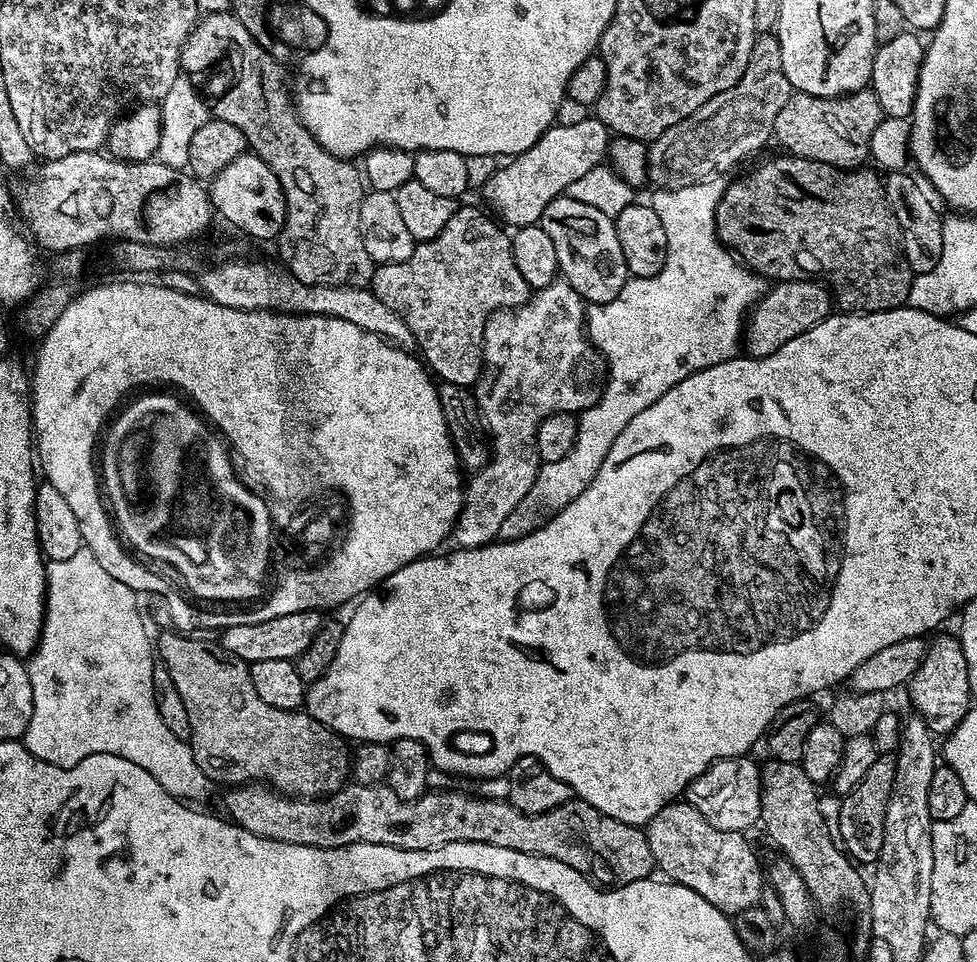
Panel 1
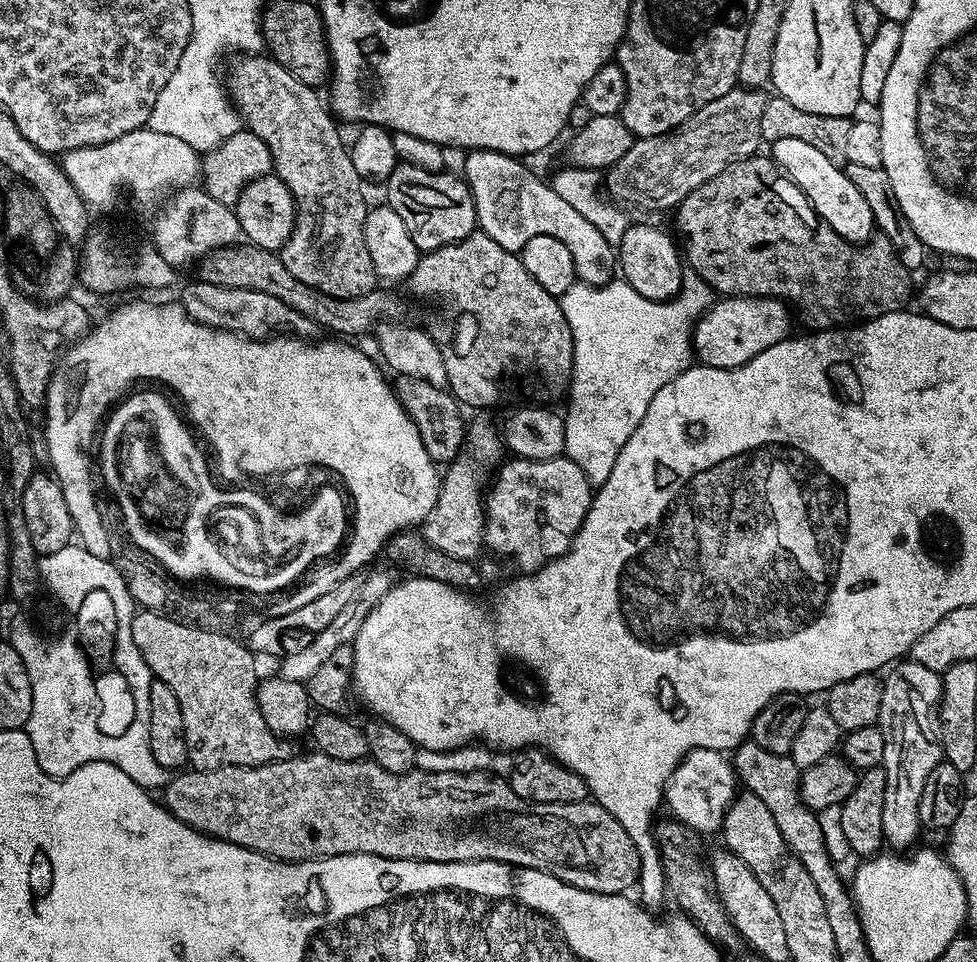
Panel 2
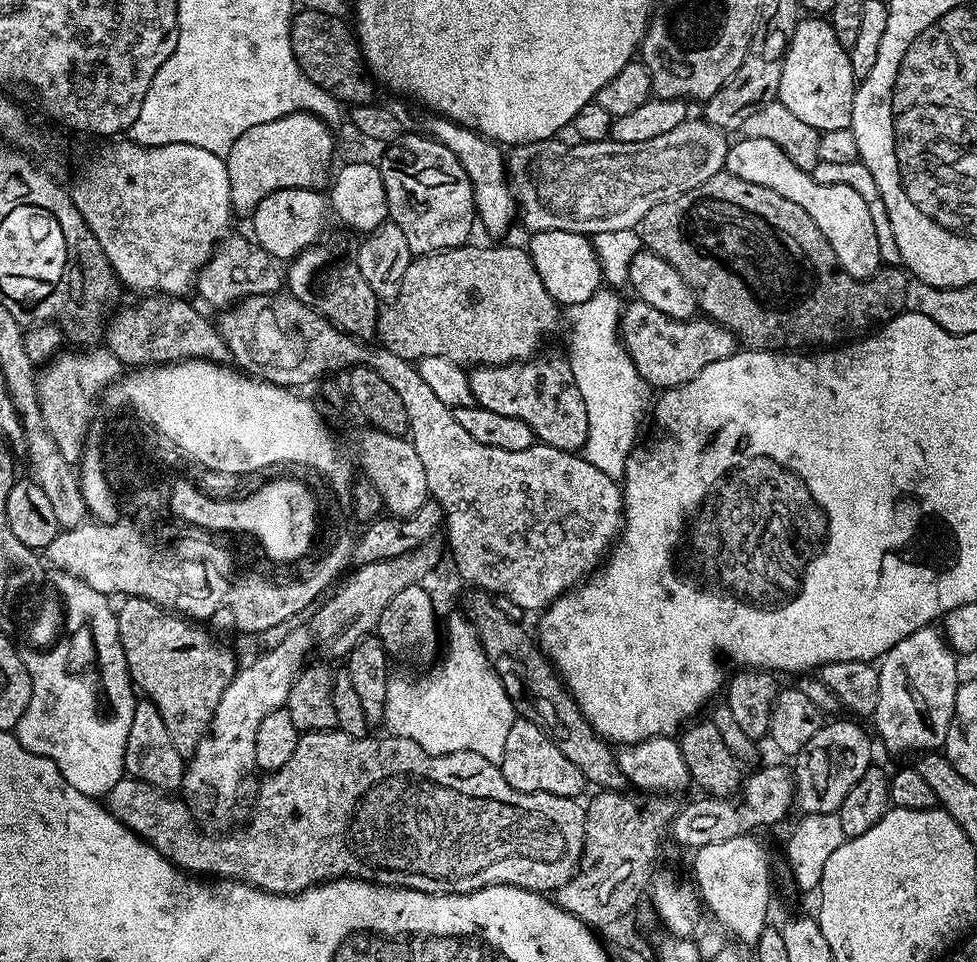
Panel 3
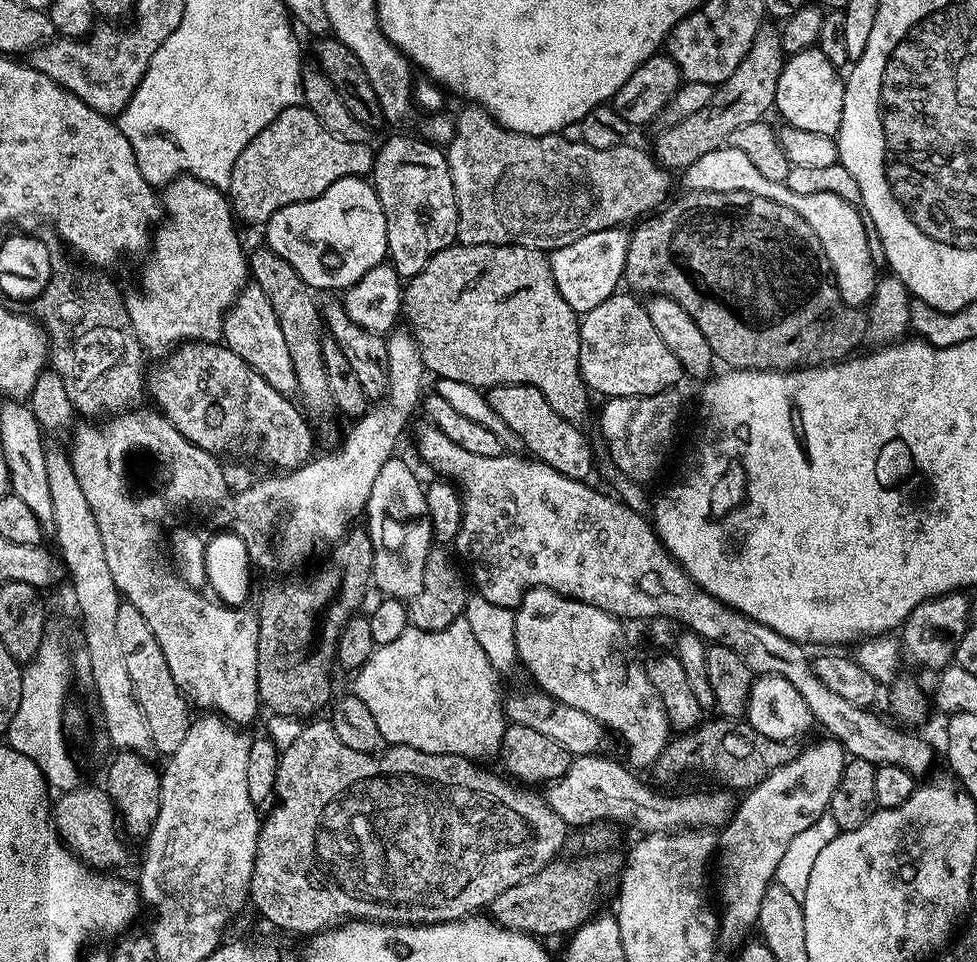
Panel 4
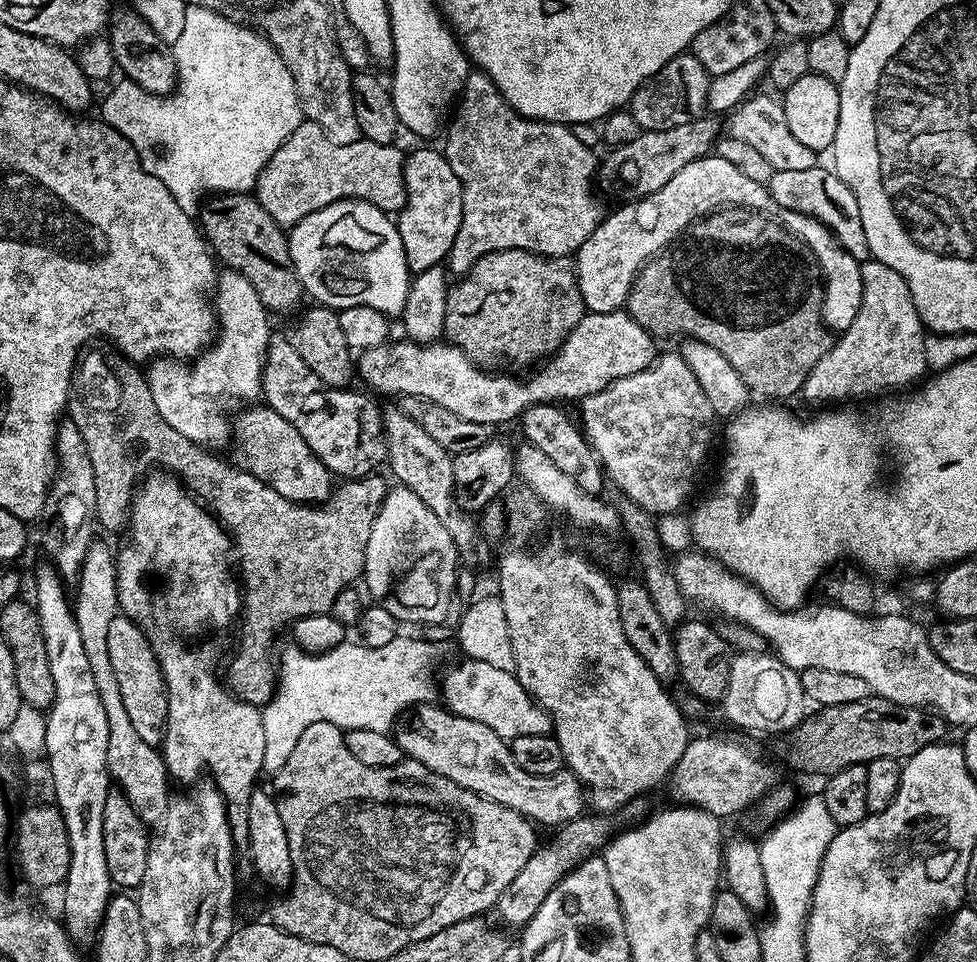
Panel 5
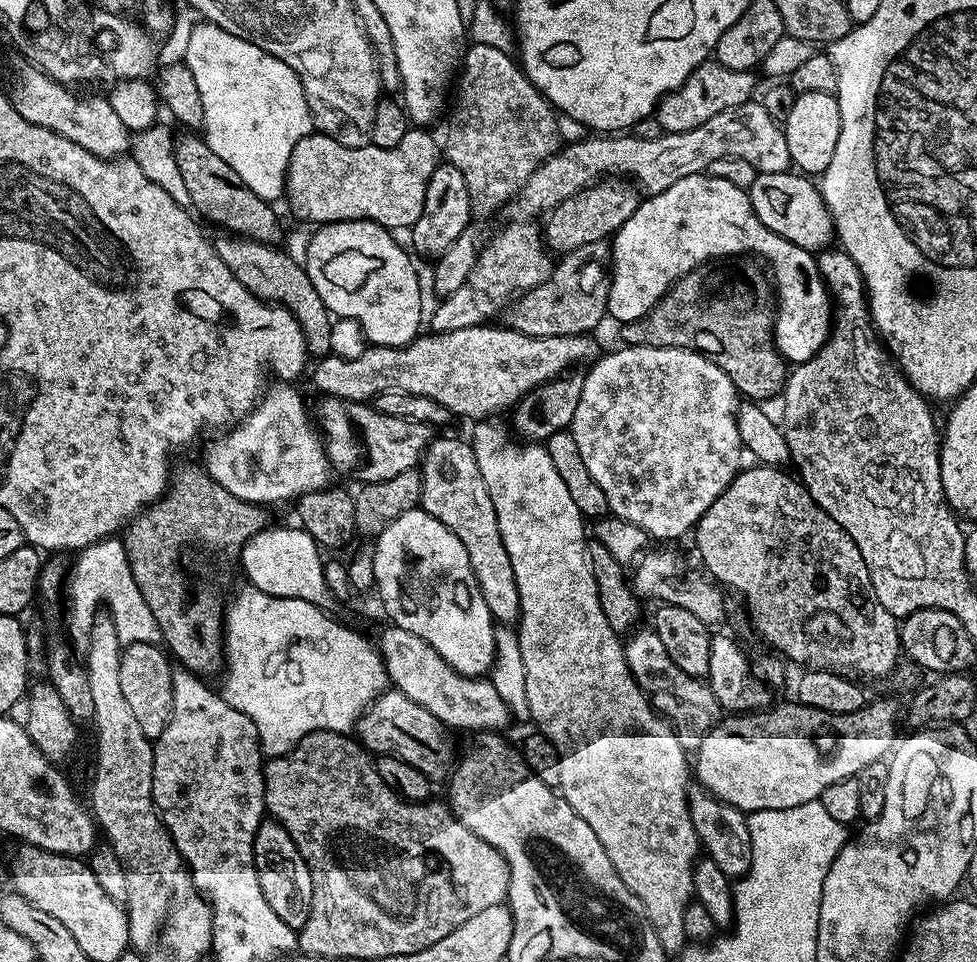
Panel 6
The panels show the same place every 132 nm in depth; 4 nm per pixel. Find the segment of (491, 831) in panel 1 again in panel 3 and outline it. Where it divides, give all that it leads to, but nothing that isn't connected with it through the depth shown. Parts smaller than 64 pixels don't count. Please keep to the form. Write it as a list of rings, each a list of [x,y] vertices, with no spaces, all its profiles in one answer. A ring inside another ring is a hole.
[[[329,730],[327,732],[310,732],[305,731],[301,735],[298,746],[294,750],[294,755],[290,757],[290,762],[286,762],[286,766],[282,766],[277,772],[267,773],[263,777],[264,781],[260,784],[260,789],[256,792],[256,805],[252,808],[252,817],[248,820],[248,825],[245,826],[241,832],[232,832],[229,836],[203,836],[202,833],[196,829],[196,824],[192,821],[192,812],[180,800],[175,800],[175,795],[169,794],[163,788],[156,788],[153,784],[147,784],[135,778],[125,778],[117,782],[114,787],[109,790],[106,797],[106,806],[118,819],[123,820],[129,828],[132,829],[136,835],[148,841],[149,844],[154,845],[158,851],[163,852],[169,860],[175,862],[185,873],[188,874],[208,874],[204,872],[216,872],[217,877],[220,878],[235,878],[243,880],[249,884],[256,885],[257,888],[263,888],[266,892],[275,892],[285,896],[295,896],[297,892],[313,888],[316,884],[322,884],[325,880],[339,880],[341,878],[355,878],[358,880],[370,880],[378,884],[391,884],[398,888],[413,888],[419,892],[425,891],[426,886],[431,889],[433,893],[439,894],[442,892],[476,892],[479,888],[485,888],[487,884],[513,884],[519,888],[529,888],[531,892],[539,892],[541,894],[551,893],[553,890],[562,887],[566,881],[571,880],[576,875],[576,870],[580,866],[580,857],[584,855],[584,846],[586,843],[586,808],[579,799],[570,796],[559,796],[558,794],[546,794],[545,792],[519,792],[514,790],[514,786],[510,786],[510,782],[506,782],[506,778],[500,773],[499,763],[482,758],[482,754],[474,754],[473,752],[455,752],[454,754],[434,754],[427,753],[422,746],[418,746],[418,742],[414,742],[410,738],[402,738],[401,736],[393,736],[391,734],[383,734],[384,736],[371,736],[365,734],[363,736],[351,736],[348,732],[339,730]]]

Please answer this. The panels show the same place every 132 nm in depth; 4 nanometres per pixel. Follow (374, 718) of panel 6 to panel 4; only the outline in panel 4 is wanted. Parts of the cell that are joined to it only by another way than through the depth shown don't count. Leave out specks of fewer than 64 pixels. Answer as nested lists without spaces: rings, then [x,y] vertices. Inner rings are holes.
[[[600,755],[575,757],[566,774],[547,785],[546,799],[550,810],[554,810],[554,814],[558,814],[569,829],[579,830],[589,824],[611,822],[617,826],[629,824],[632,828],[641,828],[644,834],[720,830],[732,819],[736,810],[737,801],[732,800],[733,793],[728,790],[719,790],[713,796],[684,796],[681,800],[667,800],[662,793],[655,792],[660,790],[651,783],[643,784],[631,767]]]

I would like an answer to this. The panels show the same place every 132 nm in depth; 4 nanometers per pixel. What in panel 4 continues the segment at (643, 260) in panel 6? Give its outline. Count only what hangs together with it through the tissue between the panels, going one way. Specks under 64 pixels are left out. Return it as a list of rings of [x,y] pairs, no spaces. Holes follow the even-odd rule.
[[[727,146],[718,150],[710,150],[710,154],[702,154],[698,162],[683,169],[685,189],[688,192],[749,192],[762,198],[770,198],[782,206],[790,206],[803,220],[810,230],[818,234],[818,242],[822,242],[822,250],[826,250],[826,258],[832,267],[832,274],[842,298],[851,308],[867,305],[876,289],[878,273],[872,261],[872,248],[868,245],[870,228],[857,205],[838,198],[838,194],[823,192],[822,194],[797,194],[790,190],[787,182],[770,182],[750,162],[742,150],[734,150]],[[623,227],[607,228],[586,234],[578,238],[578,242],[570,242],[570,246],[555,248],[550,253],[552,273],[558,290],[578,314],[594,310],[594,306],[602,306],[606,298],[617,295],[619,288],[616,287],[624,280],[629,239],[629,233]]]

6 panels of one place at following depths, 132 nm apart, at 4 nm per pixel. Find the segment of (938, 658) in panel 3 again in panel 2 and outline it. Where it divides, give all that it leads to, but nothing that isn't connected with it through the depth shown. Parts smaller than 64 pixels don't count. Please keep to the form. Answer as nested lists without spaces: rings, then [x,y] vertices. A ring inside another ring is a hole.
[[[910,658],[897,663],[888,674],[882,680],[882,710],[878,721],[884,743],[882,767],[886,774],[886,798],[882,798],[882,830],[885,841],[896,847],[893,849],[904,850],[900,848],[911,849],[917,843],[916,835],[922,832],[918,814],[918,802],[922,802],[922,786],[926,786],[930,770],[934,770],[934,766],[938,766],[942,759],[940,733],[934,713],[940,703],[944,682],[941,673],[926,670],[926,666]]]

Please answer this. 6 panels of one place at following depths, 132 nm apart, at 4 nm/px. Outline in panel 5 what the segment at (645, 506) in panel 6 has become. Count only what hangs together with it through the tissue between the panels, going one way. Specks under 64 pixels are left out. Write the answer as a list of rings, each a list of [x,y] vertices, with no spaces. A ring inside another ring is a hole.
[[[678,354],[657,355],[646,370],[640,370],[630,378],[620,378],[598,394],[590,394],[579,401],[578,408],[578,420],[588,444],[600,461],[607,483],[611,487],[613,484],[621,497],[636,503],[656,518],[679,513],[684,508],[682,506],[696,484],[696,475],[712,444],[714,413],[702,386],[698,386],[698,378],[694,378],[694,370],[686,366],[682,357]]]

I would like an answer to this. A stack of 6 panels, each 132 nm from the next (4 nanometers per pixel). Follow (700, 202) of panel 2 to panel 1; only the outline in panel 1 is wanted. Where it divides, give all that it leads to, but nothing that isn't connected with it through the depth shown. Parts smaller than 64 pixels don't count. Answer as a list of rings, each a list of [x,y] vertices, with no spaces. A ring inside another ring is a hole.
[[[779,154],[773,160],[764,160],[757,168],[752,168],[741,180],[729,183],[724,189],[722,198],[716,203],[716,236],[739,259],[765,281],[779,282],[781,280],[806,280],[813,274],[819,274],[829,292],[835,307],[841,312],[881,312],[891,308],[902,308],[907,305],[912,277],[914,275],[907,258],[904,256],[904,237],[901,233],[896,215],[892,213],[892,207],[884,193],[884,181],[879,171],[871,172],[868,166],[861,166],[855,170],[841,170],[823,164],[817,160],[807,160],[801,156],[791,154]]]

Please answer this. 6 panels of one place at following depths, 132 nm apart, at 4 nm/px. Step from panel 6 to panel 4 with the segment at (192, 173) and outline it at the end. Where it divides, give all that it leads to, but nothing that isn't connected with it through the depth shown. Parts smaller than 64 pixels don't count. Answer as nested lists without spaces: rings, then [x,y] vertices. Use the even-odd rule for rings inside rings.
[[[261,246],[254,254],[249,255],[249,271],[253,281],[262,286],[262,290],[266,293],[266,298],[269,299],[274,314],[278,317],[279,326],[282,329],[282,334],[285,335],[286,348],[290,353],[290,360],[294,364],[294,372],[296,378],[296,389],[299,401],[303,409],[311,416],[316,416],[320,420],[328,419],[332,412],[335,411],[335,402],[330,391],[330,382],[327,381],[325,359],[322,358],[322,350],[324,349],[324,323],[321,309],[317,308],[313,298],[313,291],[302,279],[301,275],[284,258],[278,255],[272,249]]]

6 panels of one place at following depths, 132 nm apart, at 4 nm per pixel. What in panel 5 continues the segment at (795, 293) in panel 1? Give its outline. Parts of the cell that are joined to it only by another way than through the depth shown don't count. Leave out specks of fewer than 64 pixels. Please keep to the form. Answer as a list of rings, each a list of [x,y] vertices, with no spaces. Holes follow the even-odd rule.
[[[627,311],[618,312],[588,312],[574,326],[574,330],[564,340],[563,344],[552,353],[551,357],[535,369],[529,380],[515,380],[512,376],[491,376],[491,371],[482,370],[481,365],[472,363],[462,349],[456,348],[447,342],[433,342],[430,344],[418,344],[415,342],[403,342],[404,344],[392,344],[386,342],[377,348],[371,348],[358,356],[358,376],[361,376],[373,393],[381,392],[384,396],[399,398],[402,396],[416,396],[419,400],[428,400],[432,404],[442,406],[450,410],[450,414],[458,414],[466,422],[478,422],[485,426],[492,424],[504,424],[507,420],[523,417],[524,409],[531,404],[556,404],[568,399],[579,402],[590,394],[598,394],[603,388],[609,388],[620,378],[630,378],[632,374],[638,374],[640,370],[646,370],[652,365],[658,349],[654,345],[654,337],[649,332],[642,330],[638,322],[628,315]]]

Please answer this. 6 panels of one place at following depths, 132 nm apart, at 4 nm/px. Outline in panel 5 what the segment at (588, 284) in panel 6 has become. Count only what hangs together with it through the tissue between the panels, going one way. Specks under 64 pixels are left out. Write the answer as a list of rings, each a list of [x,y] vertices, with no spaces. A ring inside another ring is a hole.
[[[502,250],[501,252],[492,252],[490,255],[483,256],[478,263],[467,272],[466,275],[459,277],[448,289],[448,301],[446,302],[446,322],[444,323],[444,336],[447,343],[460,348],[472,360],[472,363],[481,366],[492,366],[488,364],[496,364],[499,360],[509,360],[512,364],[532,364],[543,361],[545,358],[551,357],[552,353],[563,344],[564,340],[574,330],[574,326],[578,326],[578,322],[586,315],[584,299],[580,293],[580,287],[576,281],[575,271],[571,267],[568,268],[564,262],[557,262],[552,258],[536,256],[533,252],[526,250]]]

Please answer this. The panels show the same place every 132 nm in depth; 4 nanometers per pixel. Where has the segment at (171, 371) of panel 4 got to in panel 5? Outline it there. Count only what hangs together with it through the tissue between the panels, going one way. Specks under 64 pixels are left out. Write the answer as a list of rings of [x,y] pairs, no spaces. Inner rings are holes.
[[[256,404],[251,408],[241,411],[233,421],[234,444],[236,440],[241,467],[296,504],[314,506],[325,503],[334,490],[334,477],[329,469],[286,418],[265,404]]]

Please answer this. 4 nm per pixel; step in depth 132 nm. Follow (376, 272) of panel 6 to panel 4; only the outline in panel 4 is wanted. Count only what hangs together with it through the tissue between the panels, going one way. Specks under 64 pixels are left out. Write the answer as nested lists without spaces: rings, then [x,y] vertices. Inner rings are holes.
[[[335,184],[325,190],[318,198],[298,202],[290,206],[282,206],[268,220],[267,247],[286,260],[301,275],[312,290],[318,288],[340,288],[347,290],[355,286],[367,272],[385,263],[388,254],[386,238],[386,214],[382,210],[382,202],[375,194],[363,196],[360,192]]]

